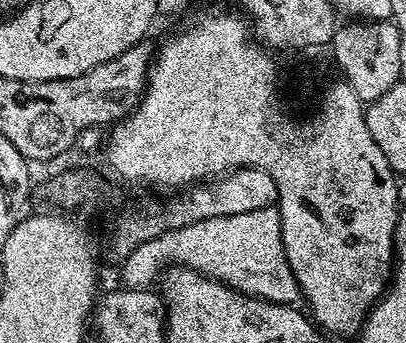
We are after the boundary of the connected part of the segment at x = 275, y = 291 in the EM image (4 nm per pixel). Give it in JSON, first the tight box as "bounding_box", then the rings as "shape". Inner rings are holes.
{"bounding_box":[119,206,300,305],"shape":[[[278,206],[265,209],[253,209],[253,213],[233,213],[233,217],[209,217],[205,221],[197,221],[193,225],[185,225],[181,229],[173,229],[137,245],[127,259],[122,260],[119,279],[124,288],[147,289],[155,278],[162,276],[172,265],[188,267],[200,271],[209,279],[215,279],[240,291],[242,295],[256,295],[270,303],[286,303],[295,305],[300,302],[299,286],[293,277],[293,269],[285,257],[285,245],[281,237],[281,217]]]}

